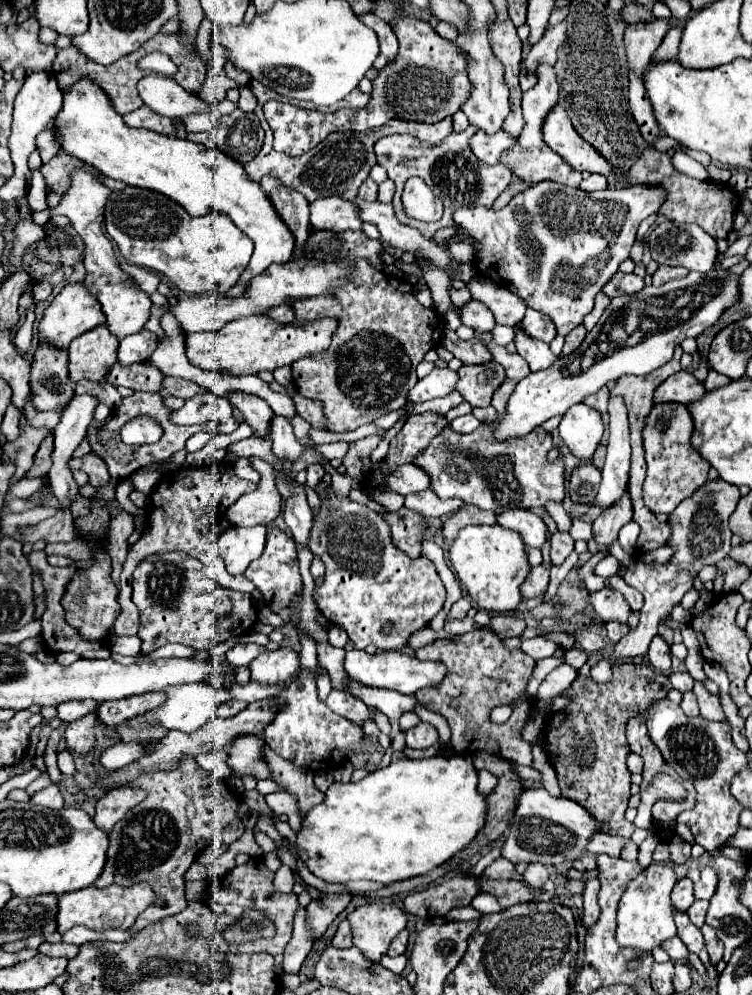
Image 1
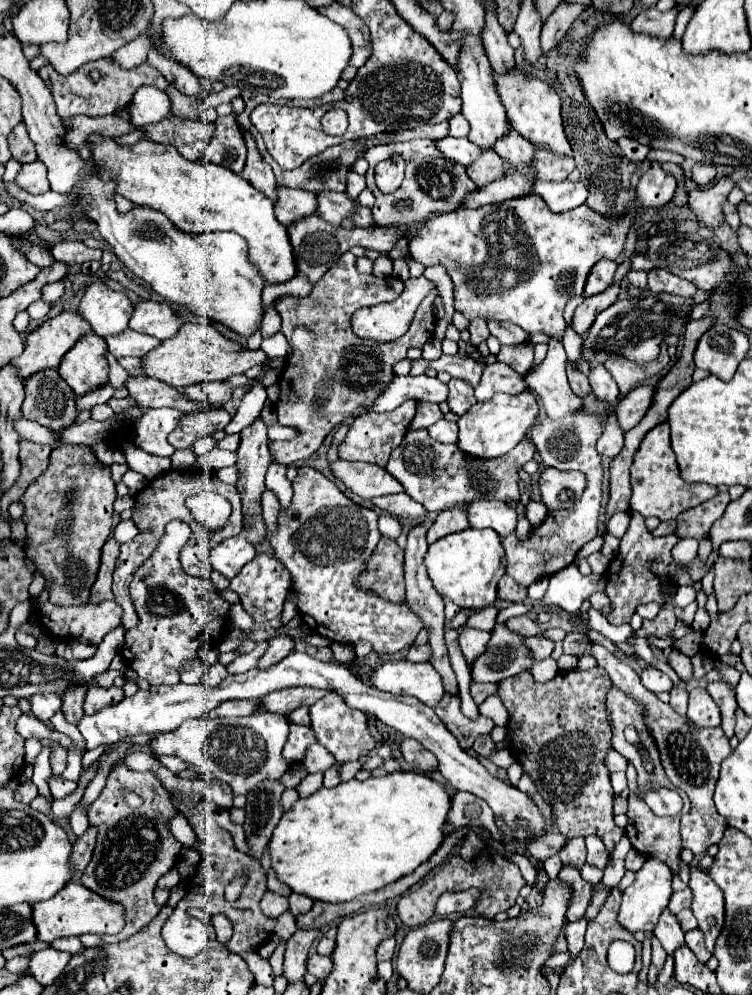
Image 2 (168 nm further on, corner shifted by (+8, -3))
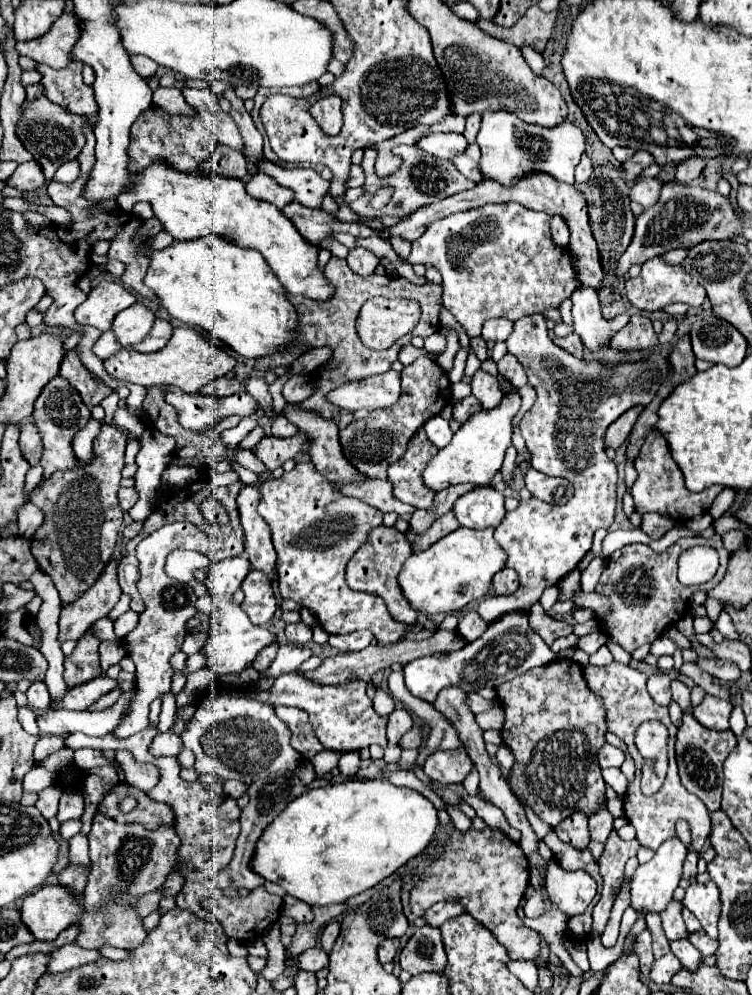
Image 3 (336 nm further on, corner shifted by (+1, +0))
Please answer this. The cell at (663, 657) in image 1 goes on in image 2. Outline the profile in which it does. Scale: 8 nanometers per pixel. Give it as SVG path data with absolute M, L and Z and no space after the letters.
M646 664L646 668L642 670L640 678L642 678L642 684L654 694L660 694L664 690L672 690L670 678L664 672L660 672L654 664Z

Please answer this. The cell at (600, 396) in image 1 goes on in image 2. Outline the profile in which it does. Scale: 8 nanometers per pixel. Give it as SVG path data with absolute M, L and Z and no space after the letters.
M568 370L568 380L570 380L570 388L580 396L580 398L586 398L590 396L592 388L590 388L590 382L588 378L582 374L582 372L572 372Z

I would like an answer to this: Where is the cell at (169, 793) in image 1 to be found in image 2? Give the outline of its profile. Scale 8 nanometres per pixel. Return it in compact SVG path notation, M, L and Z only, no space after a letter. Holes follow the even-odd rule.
M122 762L110 772L102 794L96 798L96 802L92 802L88 810L90 824L98 826L98 842L90 864L80 876L80 882L92 892L124 904L126 926L122 932L114 936L84 934L80 938L84 946L106 946L112 942L126 940L128 936L136 934L140 928L148 926L158 916L162 906L154 902L152 892L160 876L164 876L170 868L176 866L182 852L182 844L168 830L168 822L176 814L182 814L180 800L164 788L164 784L158 780L154 772L150 770L134 772ZM124 792L134 792L136 796L140 796L142 806L130 808L126 804Z

